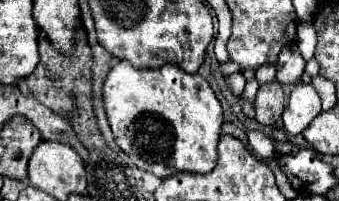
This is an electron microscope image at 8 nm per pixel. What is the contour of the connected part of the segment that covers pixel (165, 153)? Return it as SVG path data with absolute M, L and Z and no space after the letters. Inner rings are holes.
M119 61L111 67L103 85L103 109L115 143L143 171L165 179L179 171L209 173L217 163L215 147L223 111L209 83L197 73L185 73L171 63L159 69L137 69Z

